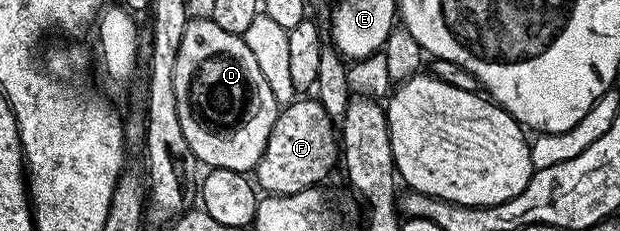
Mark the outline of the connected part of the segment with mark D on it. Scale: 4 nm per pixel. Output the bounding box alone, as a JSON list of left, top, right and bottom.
[174,18,282,173]

